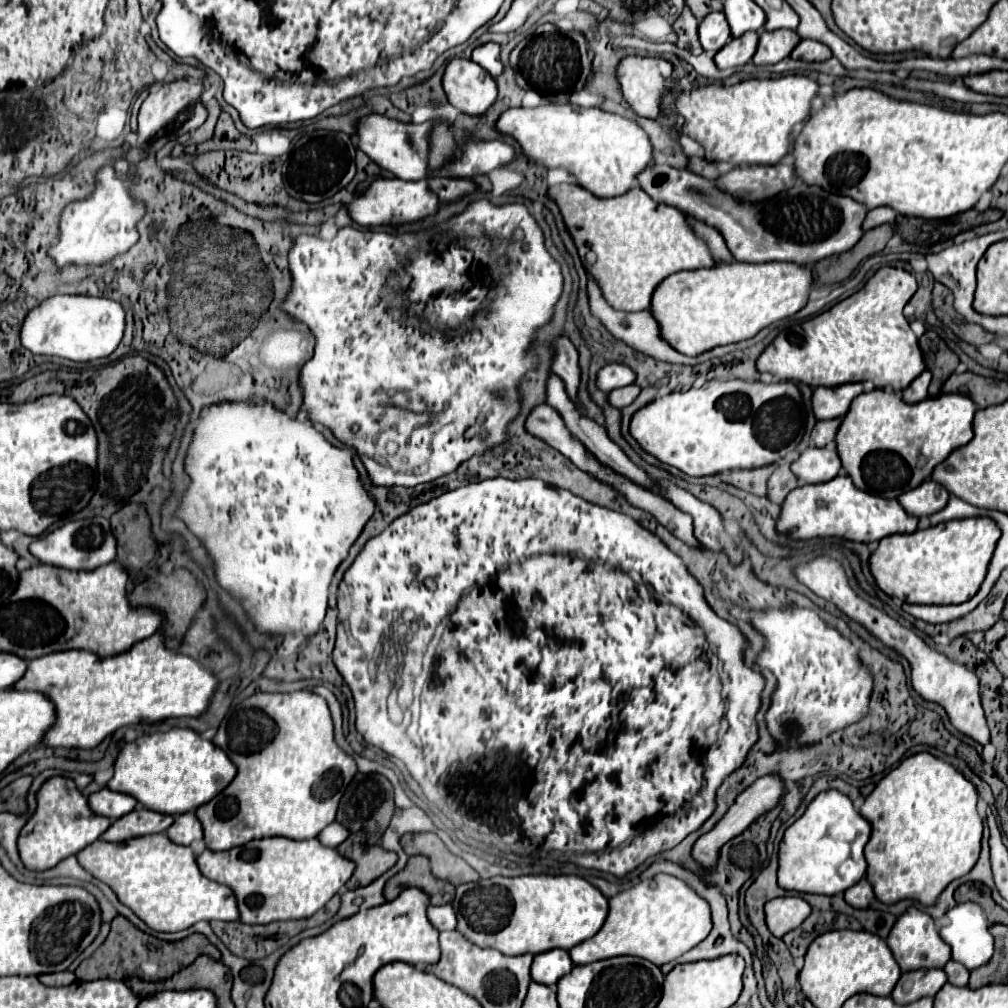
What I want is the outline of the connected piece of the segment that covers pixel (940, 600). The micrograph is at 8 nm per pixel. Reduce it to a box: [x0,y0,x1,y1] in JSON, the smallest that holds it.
[870,517,1000,605]

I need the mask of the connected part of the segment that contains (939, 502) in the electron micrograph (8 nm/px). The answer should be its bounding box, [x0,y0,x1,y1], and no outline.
[898,481,950,517]

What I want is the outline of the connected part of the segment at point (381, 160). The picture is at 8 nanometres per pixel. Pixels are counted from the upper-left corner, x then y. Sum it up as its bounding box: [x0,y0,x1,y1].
[356,113,434,181]

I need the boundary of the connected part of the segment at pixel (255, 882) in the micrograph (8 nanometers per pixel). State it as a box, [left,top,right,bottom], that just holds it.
[196,837,354,925]

